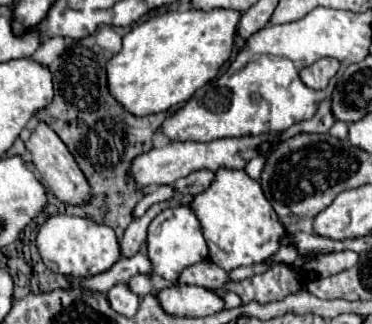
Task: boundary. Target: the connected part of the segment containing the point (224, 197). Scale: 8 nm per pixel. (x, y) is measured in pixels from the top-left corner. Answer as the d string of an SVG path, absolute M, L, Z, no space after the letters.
M217 169L213 183L203 193L195 195L189 207L197 215L201 233L207 239L209 261L225 271L241 265L261 263L279 249L279 239L285 235L285 227L265 199L259 183L243 169Z

